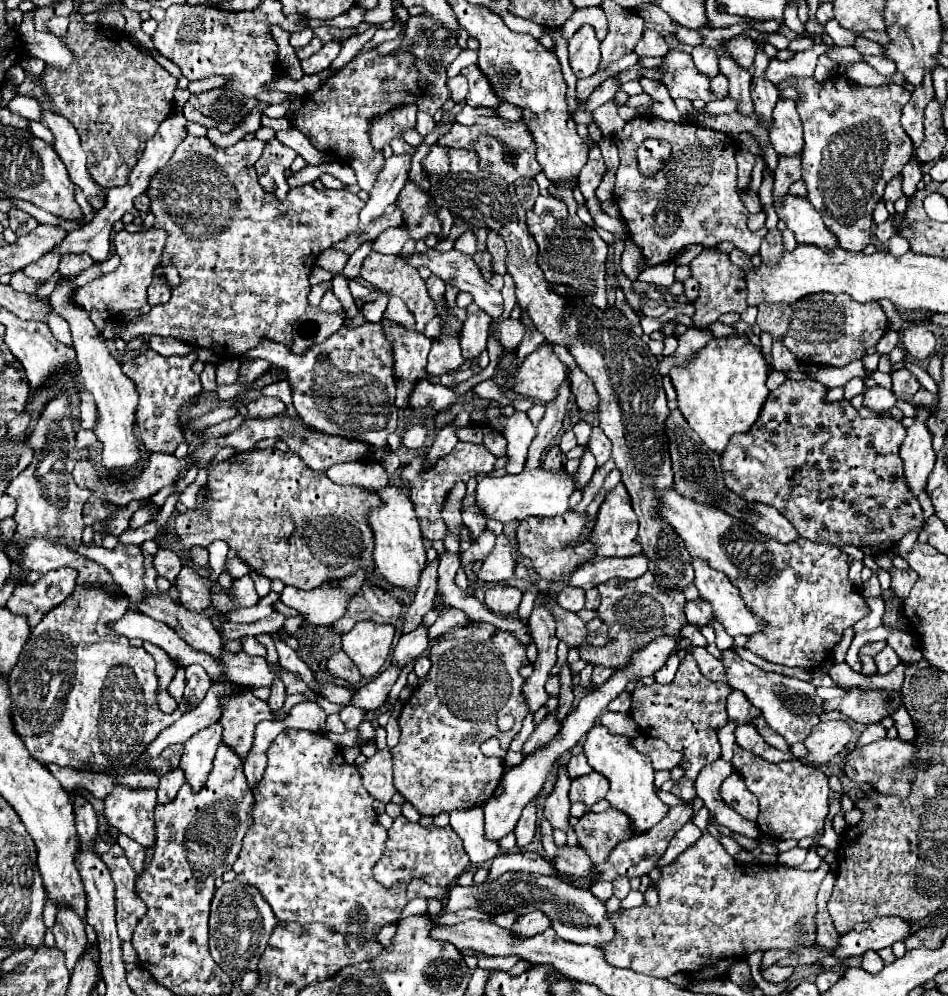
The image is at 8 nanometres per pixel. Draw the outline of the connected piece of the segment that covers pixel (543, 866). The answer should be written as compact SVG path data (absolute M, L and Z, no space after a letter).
M502 853L492 861L486 881L494 881L506 871L526 871L534 875L556 875L558 873L538 853Z

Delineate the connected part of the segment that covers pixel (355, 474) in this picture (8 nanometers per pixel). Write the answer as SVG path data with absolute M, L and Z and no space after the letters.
M358 461L358 463L338 463L326 471L328 479L338 485L358 485L366 489L380 489L388 483L388 473L380 463Z

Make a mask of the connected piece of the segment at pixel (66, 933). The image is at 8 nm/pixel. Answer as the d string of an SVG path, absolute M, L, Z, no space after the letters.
M60 909L52 933L56 937L56 947L60 951L64 951L64 955L66 955L68 973L72 973L76 967L76 961L84 955L84 949L86 949L84 923L74 911Z

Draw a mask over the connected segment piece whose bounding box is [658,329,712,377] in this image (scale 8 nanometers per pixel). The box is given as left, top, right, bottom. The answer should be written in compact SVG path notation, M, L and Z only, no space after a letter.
M688 329L686 333L682 333L678 337L678 349L670 357L664 357L658 361L658 373L664 377L664 375L668 375L668 371L672 367L688 363L692 359L692 355L696 355L696 351L700 351L710 339L712 339L712 335L708 331Z

